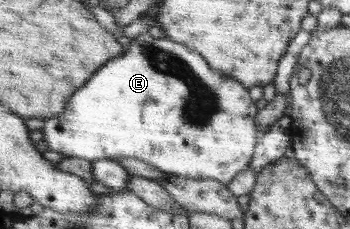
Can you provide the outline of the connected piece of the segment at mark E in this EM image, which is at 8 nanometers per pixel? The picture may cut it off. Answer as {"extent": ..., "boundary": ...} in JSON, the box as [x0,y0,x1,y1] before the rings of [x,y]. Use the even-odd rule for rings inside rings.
{"extent":[42,32,257,185],"boundary":[[[149,32],[136,36],[131,40],[130,46],[124,53],[109,60],[107,65],[103,65],[103,69],[99,69],[99,73],[95,73],[95,77],[91,81],[87,81],[87,85],[83,89],[79,89],[79,93],[75,93],[75,97],[71,97],[71,105],[69,105],[69,115],[65,111],[65,115],[46,119],[42,127],[43,141],[47,143],[47,147],[51,151],[57,151],[66,156],[80,157],[89,161],[102,159],[115,159],[121,157],[136,157],[141,161],[154,165],[157,169],[165,173],[175,174],[193,179],[216,179],[229,185],[238,173],[247,169],[253,149],[255,149],[255,137],[257,137],[256,126],[257,107],[249,97],[249,91],[242,82],[235,78],[227,77],[227,74],[211,69],[210,64],[203,59],[197,51],[189,49],[183,42],[173,41],[170,38],[155,39]]]}

